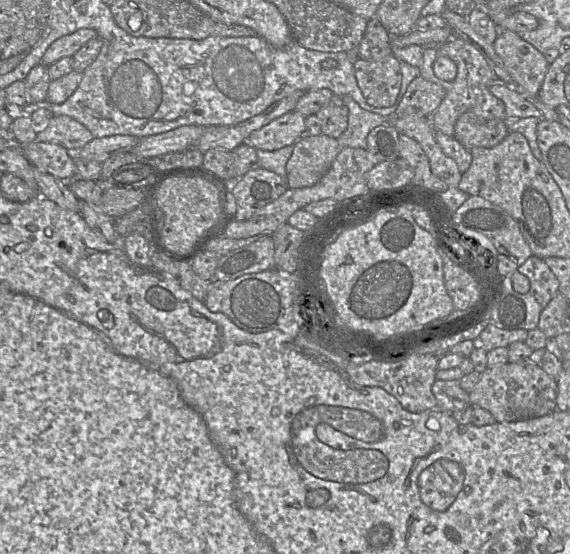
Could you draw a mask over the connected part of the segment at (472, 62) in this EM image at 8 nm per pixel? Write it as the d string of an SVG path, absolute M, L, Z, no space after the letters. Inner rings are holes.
M456 37L437 46L423 47L422 64L419 68L420 76L424 79L442 86L446 96L438 109L430 117L435 132L454 136L454 127L458 118L467 111L472 111L479 118L485 120L507 120L505 104L495 97L489 90L493 84L503 84L488 65L484 56L471 44L462 38ZM440 56L446 56L457 65L457 75L453 81L444 81L436 77L433 64Z

